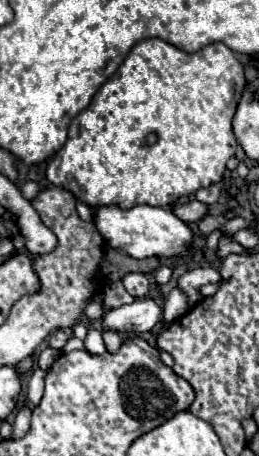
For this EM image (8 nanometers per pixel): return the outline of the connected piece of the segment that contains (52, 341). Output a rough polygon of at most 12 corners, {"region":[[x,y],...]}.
{"region":[[58,329],[50,335],[48,345],[62,349],[70,339],[70,333]]}

